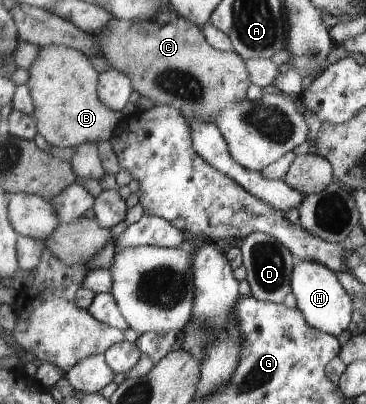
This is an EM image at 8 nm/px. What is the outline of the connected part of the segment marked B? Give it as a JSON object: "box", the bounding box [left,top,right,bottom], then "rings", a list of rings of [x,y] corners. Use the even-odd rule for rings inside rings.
{"box":[27,44,126,148],"rings":[[[57,44],[40,48],[39,57],[34,59],[29,71],[27,85],[30,87],[34,101],[35,111],[32,114],[35,116],[38,132],[51,147],[76,148],[89,142],[99,145],[101,142],[109,142],[113,137],[117,126],[126,117],[121,111],[113,111],[101,101],[98,95],[99,81],[99,71],[93,67],[88,55],[82,51],[67,46],[58,46]]]}

